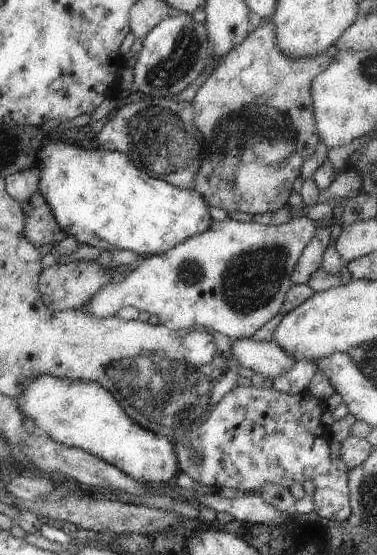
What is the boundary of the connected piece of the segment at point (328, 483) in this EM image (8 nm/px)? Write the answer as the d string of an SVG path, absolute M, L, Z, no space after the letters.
M236 385L229 393L225 394L209 410L205 422L196 424L185 432L174 450L177 452L178 468L200 485L210 485L234 488L241 492L259 492L263 486L275 484L287 489L292 489L294 484L310 481L315 490L310 495L313 503L313 513L317 516L337 522L351 519L349 498L349 473L350 469L340 458L331 458L329 444L327 444L327 430L321 426L321 399L316 398L308 390L299 394L281 394L270 388L255 388L255 386Z

